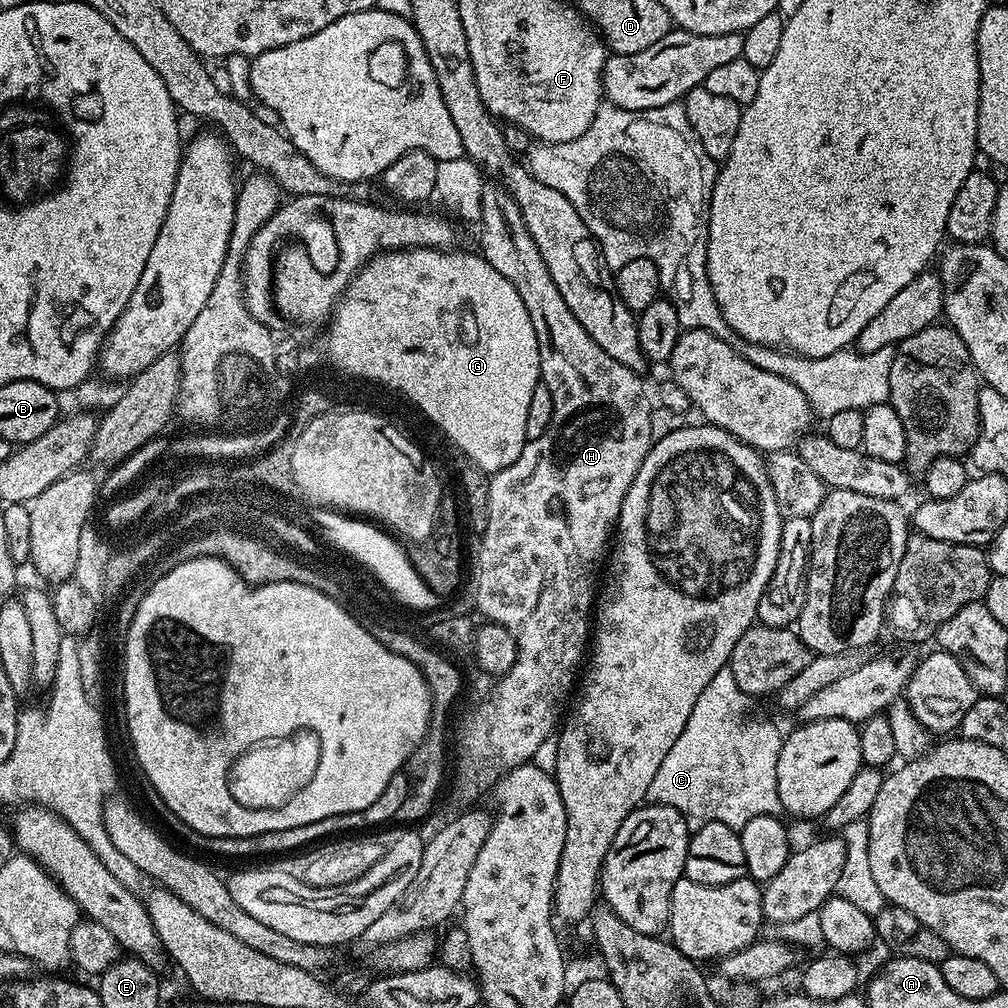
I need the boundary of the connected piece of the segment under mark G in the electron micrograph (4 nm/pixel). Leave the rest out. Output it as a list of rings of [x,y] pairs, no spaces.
[[[410,248],[395,252],[381,251],[372,257],[348,283],[344,293],[340,295],[334,307],[334,315],[326,325],[328,344],[326,351],[336,356],[348,372],[360,376],[376,376],[376,380],[385,380],[388,384],[396,384],[396,388],[408,392],[412,400],[420,400],[424,405],[426,417],[437,425],[439,431],[451,443],[456,444],[468,459],[481,471],[491,474],[500,472],[510,466],[522,454],[526,443],[526,410],[530,410],[530,397],[533,396],[540,379],[540,355],[538,354],[538,338],[534,334],[534,326],[530,322],[530,314],[526,314],[526,306],[522,306],[522,298],[518,298],[518,290],[490,266],[484,257],[472,252],[456,252],[457,250],[441,250],[438,248]]]

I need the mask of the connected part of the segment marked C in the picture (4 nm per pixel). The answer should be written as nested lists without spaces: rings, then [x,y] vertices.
[[[730,669],[718,670],[710,678],[710,686],[698,694],[678,742],[662,758],[662,766],[650,782],[648,800],[674,806],[692,830],[706,826],[706,822],[722,822],[738,830],[750,818],[777,815],[781,811],[776,789],[778,754],[784,736],[764,720],[748,720],[748,704],[749,696],[738,690]]]

